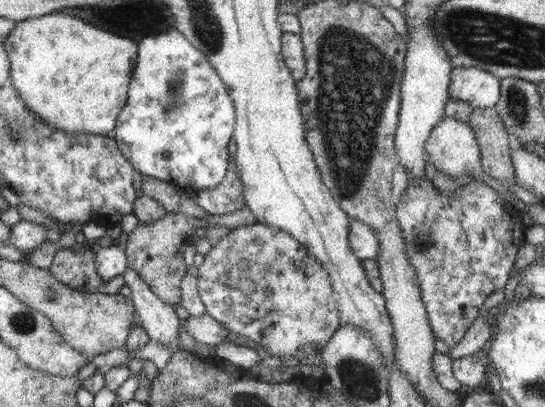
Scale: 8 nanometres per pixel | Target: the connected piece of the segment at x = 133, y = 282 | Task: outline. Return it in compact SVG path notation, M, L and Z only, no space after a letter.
M128 268L124 274L125 284L131 290L136 316L140 319L143 330L149 339L159 342L170 352L181 351L179 348L179 324L181 321L176 313L178 304L163 302L149 285L135 272Z

